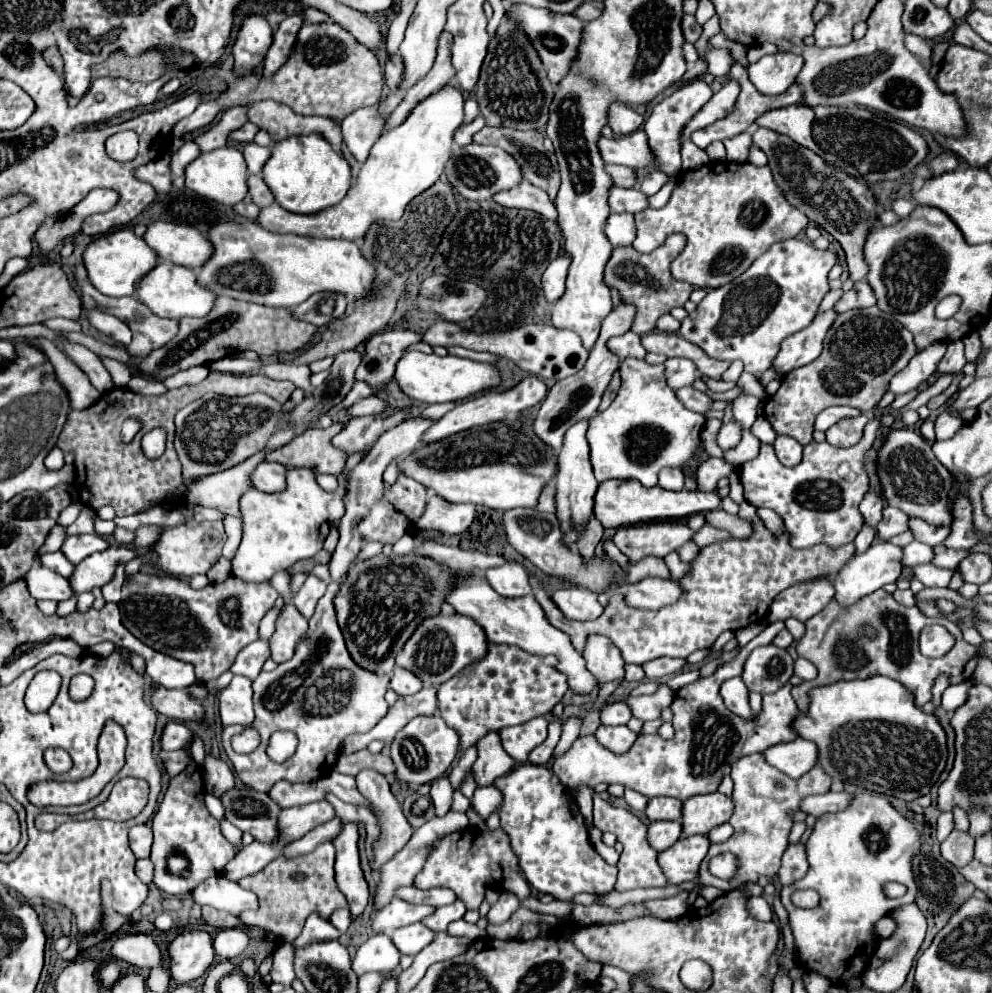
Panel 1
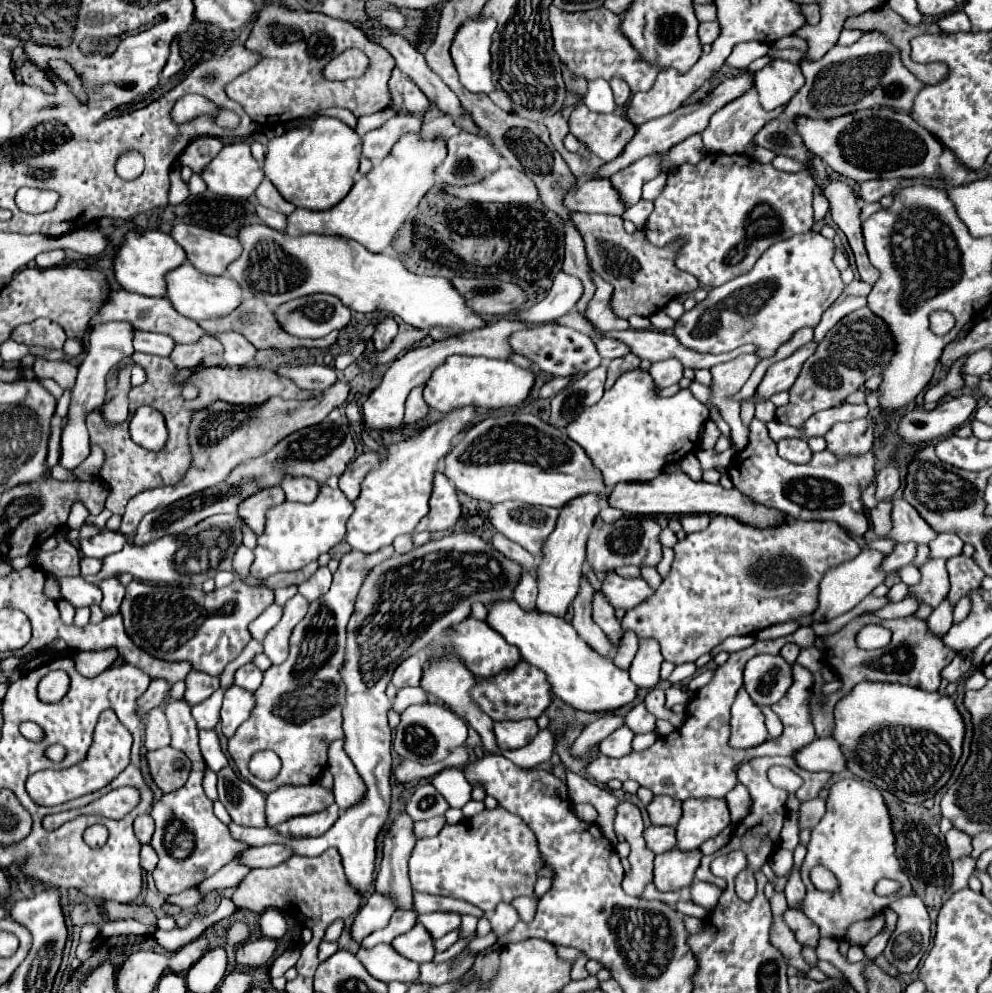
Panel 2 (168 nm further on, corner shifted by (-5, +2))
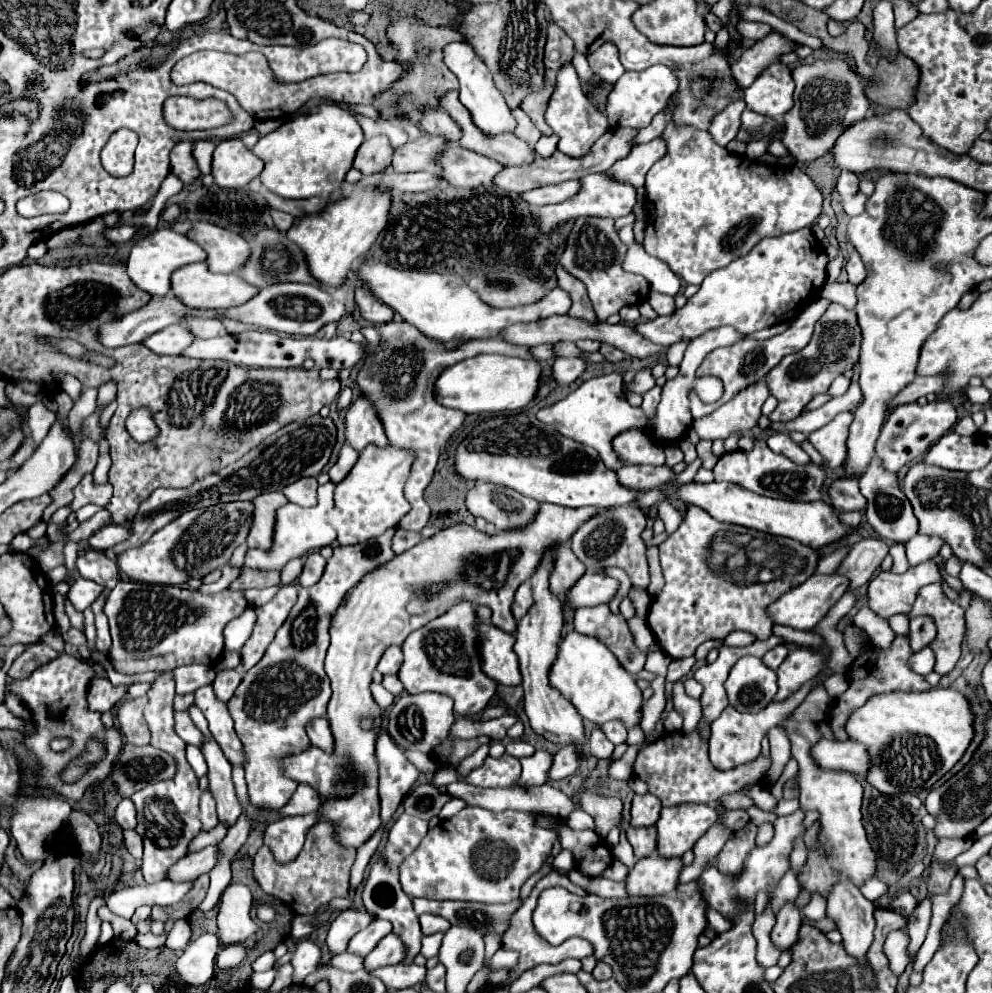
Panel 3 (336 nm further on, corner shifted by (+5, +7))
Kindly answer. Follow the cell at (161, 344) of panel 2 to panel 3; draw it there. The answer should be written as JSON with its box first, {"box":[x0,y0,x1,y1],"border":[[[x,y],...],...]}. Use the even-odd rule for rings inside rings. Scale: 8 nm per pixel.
{"box":[144,325,194,355],"border":[[[172,325],[150,335],[144,345],[158,355],[180,355],[192,341],[194,335],[184,325]]]}

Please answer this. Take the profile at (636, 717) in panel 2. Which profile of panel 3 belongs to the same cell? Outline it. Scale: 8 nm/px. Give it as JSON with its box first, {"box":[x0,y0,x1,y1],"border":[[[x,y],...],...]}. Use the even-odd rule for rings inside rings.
{"box":[600,721,626,745],"border":[[[620,721],[604,723],[600,729],[606,733],[606,737],[608,737],[614,745],[620,745],[620,743],[626,741],[626,727],[624,727]]]}

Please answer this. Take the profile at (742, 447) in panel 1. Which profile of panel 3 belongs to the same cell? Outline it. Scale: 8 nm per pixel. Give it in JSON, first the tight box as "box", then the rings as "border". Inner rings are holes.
{"box":[689,299,828,419],"border":[[[818,299],[814,301],[806,311],[802,311],[802,315],[798,315],[798,319],[780,335],[774,335],[772,339],[766,339],[766,341],[756,341],[756,339],[744,339],[736,345],[730,345],[730,347],[722,347],[722,349],[716,349],[712,351],[704,363],[698,367],[696,371],[696,377],[706,377],[706,375],[714,375],[718,377],[722,383],[724,383],[724,395],[716,401],[716,403],[702,403],[700,398],[694,391],[689,394],[690,411],[692,411],[692,417],[694,419],[700,419],[700,417],[706,417],[710,415],[712,411],[716,411],[720,405],[724,405],[726,401],[730,401],[738,391],[750,387],[750,385],[756,385],[760,383],[768,373],[770,369],[774,369],[782,357],[790,355],[790,353],[798,353],[800,349],[806,347],[806,343],[810,341],[812,337],[812,331],[814,331],[814,323],[820,319],[820,315],[826,311],[828,307],[828,299]]]}

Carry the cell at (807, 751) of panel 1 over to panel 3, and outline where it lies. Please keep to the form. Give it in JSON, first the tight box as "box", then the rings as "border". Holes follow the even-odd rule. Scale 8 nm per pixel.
{"box":[812,739,870,775],"border":[[[820,739],[812,747],[812,757],[824,769],[850,771],[856,775],[866,775],[870,769],[870,753],[862,743],[854,741],[828,741]]]}

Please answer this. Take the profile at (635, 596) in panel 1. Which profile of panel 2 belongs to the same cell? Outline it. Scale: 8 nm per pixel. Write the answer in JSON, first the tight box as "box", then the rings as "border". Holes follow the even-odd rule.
{"box":[600,572,654,610],"border":[[[610,572],[604,578],[600,590],[614,608],[624,608],[624,610],[642,604],[654,592],[654,588],[644,578],[622,578],[616,572]]]}

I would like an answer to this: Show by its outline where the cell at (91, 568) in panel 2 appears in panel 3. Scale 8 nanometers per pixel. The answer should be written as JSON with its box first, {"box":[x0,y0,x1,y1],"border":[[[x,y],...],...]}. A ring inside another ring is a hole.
{"box":[78,549,118,589],"border":[[[90,549],[78,557],[78,575],[112,589],[118,583],[118,565],[104,551]]]}

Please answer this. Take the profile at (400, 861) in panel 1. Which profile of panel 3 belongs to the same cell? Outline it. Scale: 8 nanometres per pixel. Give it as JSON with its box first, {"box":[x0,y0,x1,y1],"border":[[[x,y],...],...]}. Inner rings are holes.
{"box":[326,909,372,957],"border":[[[350,909],[350,911],[338,913],[328,929],[328,937],[326,937],[328,953],[332,957],[338,953],[344,953],[348,947],[348,941],[358,931],[362,931],[370,921],[372,921],[372,917],[364,909]]]}

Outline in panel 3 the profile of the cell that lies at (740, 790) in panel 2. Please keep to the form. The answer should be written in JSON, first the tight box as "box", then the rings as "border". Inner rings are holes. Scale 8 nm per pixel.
{"box":[748,787,778,813],"border":[[[764,787],[750,789],[748,793],[750,793],[750,797],[754,799],[754,805],[756,805],[758,809],[762,809],[762,811],[766,811],[766,813],[774,813],[778,801],[776,801],[768,791],[764,791]]]}

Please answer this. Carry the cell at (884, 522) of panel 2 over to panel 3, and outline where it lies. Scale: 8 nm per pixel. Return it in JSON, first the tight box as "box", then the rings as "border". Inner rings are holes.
{"box":[826,479,866,511],"border":[[[836,479],[826,489],[830,503],[838,507],[838,511],[864,511],[866,499],[858,489],[858,479]]]}

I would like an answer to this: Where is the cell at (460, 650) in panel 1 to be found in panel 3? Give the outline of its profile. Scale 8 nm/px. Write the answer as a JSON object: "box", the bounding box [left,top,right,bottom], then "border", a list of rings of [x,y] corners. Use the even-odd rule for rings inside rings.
{"box":[480,625,522,687],"border":[[[480,625],[480,655],[482,669],[488,677],[506,687],[518,687],[522,683],[518,657],[514,653],[514,635],[500,631],[494,625]]]}

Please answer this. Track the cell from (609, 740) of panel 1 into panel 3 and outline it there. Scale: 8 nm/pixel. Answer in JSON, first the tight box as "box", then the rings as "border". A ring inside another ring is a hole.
{"box":[588,729,614,759],"border":[[[594,729],[590,739],[588,739],[588,751],[596,759],[608,759],[612,755],[612,751],[614,751],[614,745],[606,739],[606,735],[600,729]]]}

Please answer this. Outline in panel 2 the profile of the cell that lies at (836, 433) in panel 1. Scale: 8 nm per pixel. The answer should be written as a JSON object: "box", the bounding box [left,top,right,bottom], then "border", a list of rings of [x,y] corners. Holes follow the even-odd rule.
{"box":[826,420,874,456],"border":[[[852,420],[834,424],[826,432],[828,450],[838,456],[858,456],[872,448],[874,444],[874,426],[870,420]]]}

